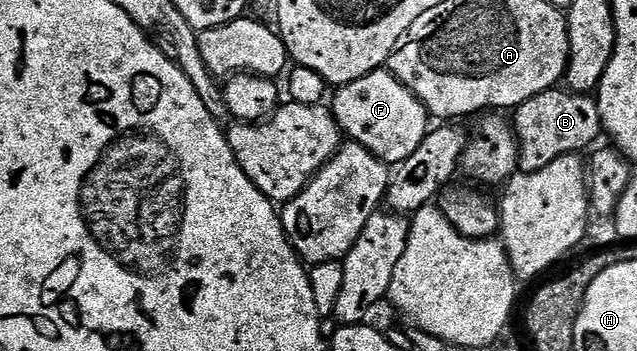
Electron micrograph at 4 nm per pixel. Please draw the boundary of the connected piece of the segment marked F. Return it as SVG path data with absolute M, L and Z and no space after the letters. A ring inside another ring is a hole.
M389 69L373 70L360 80L352 80L346 86L333 91L332 109L343 135L351 142L358 142L368 152L387 164L408 160L425 140L432 126L426 106ZM431 122L431 123L430 123Z

